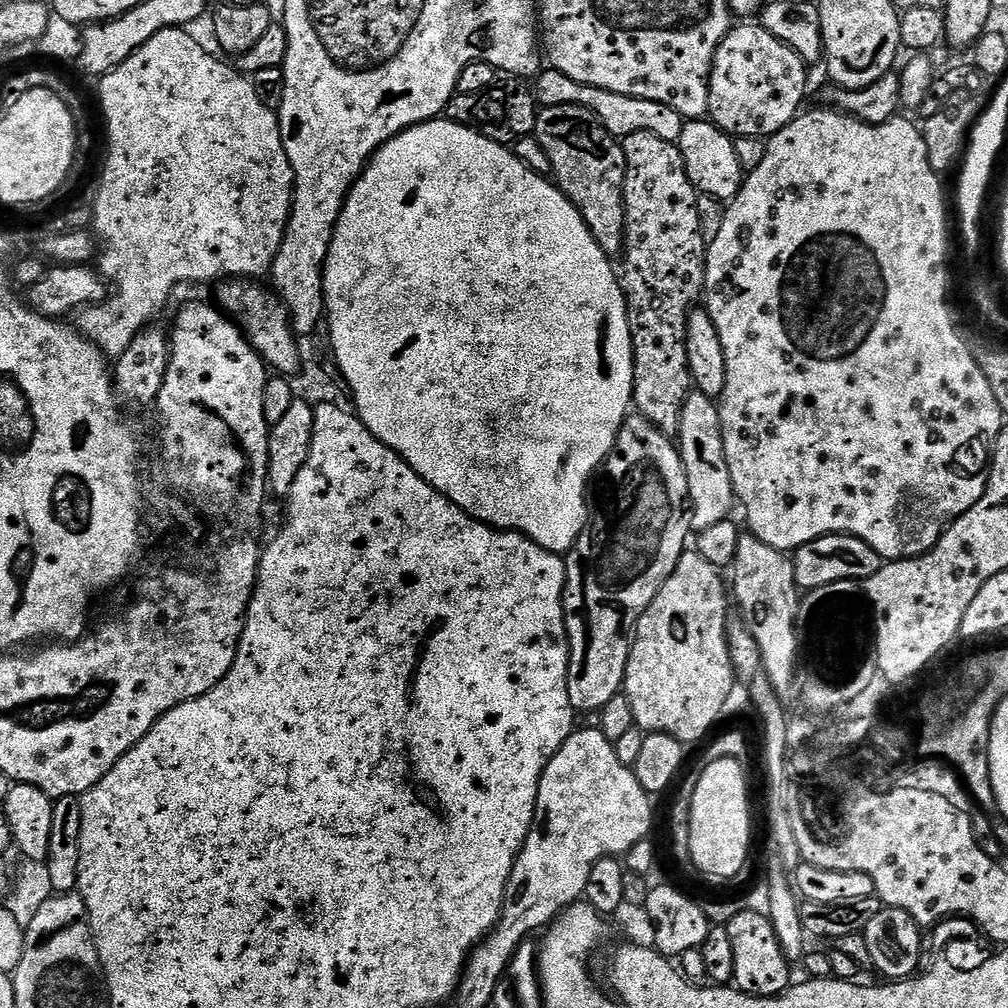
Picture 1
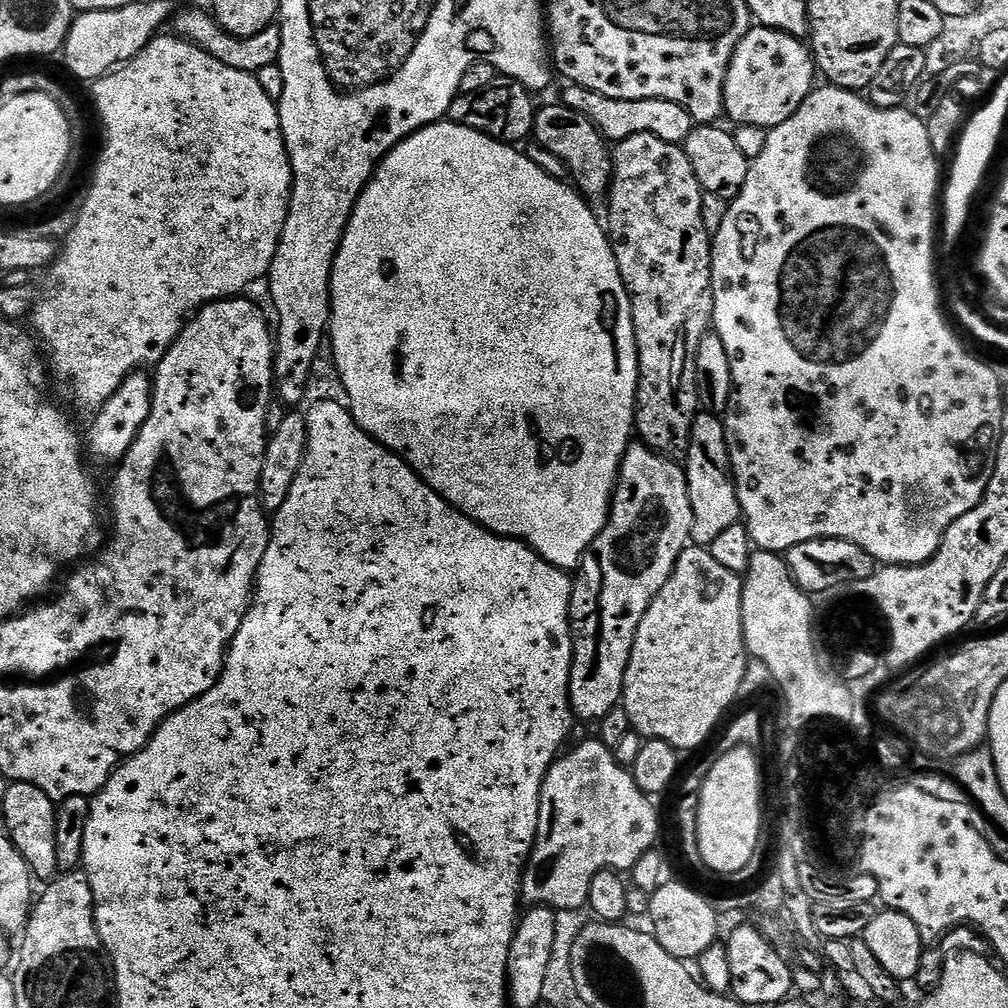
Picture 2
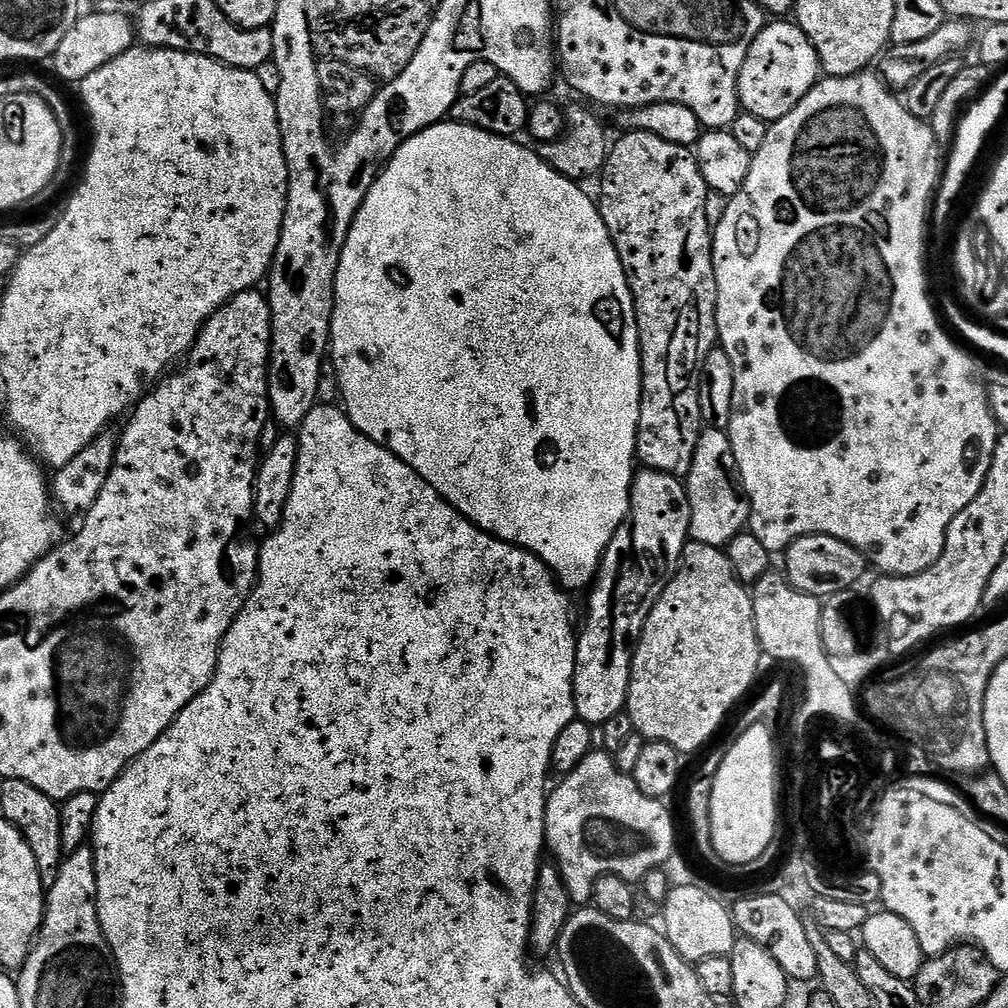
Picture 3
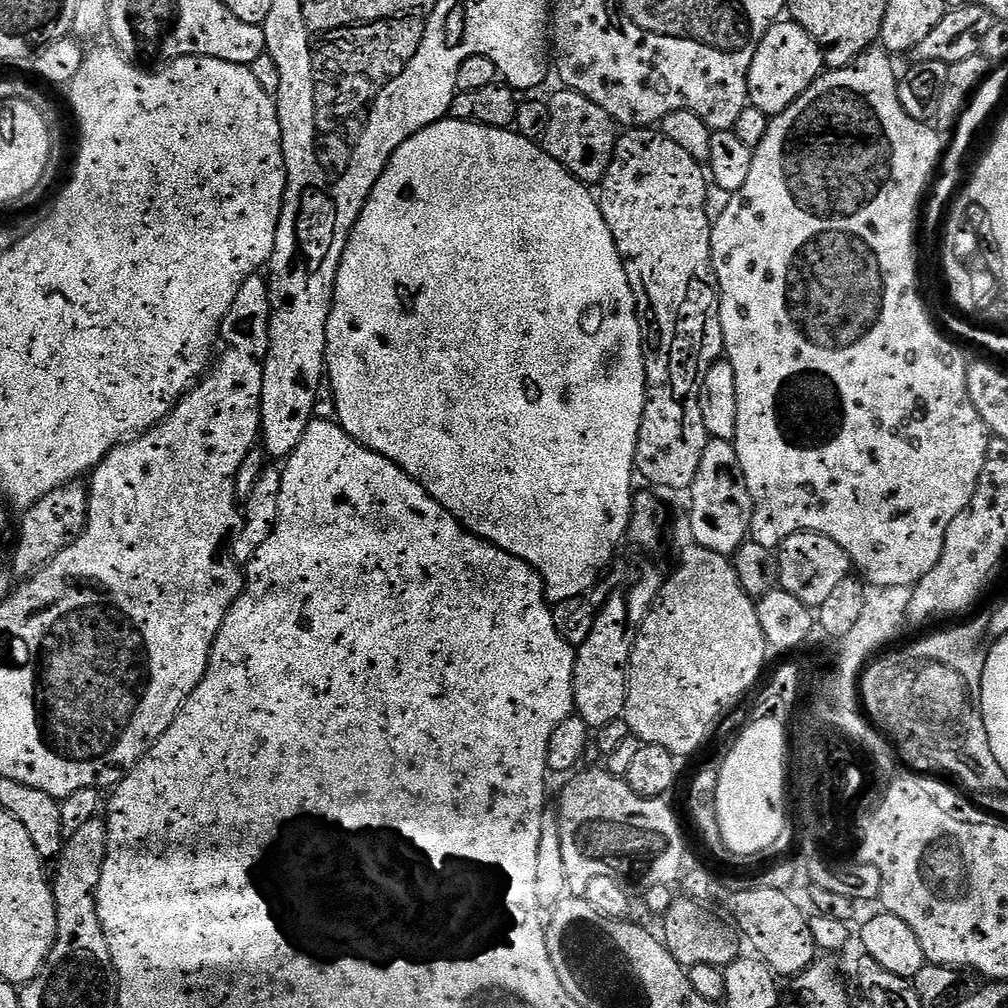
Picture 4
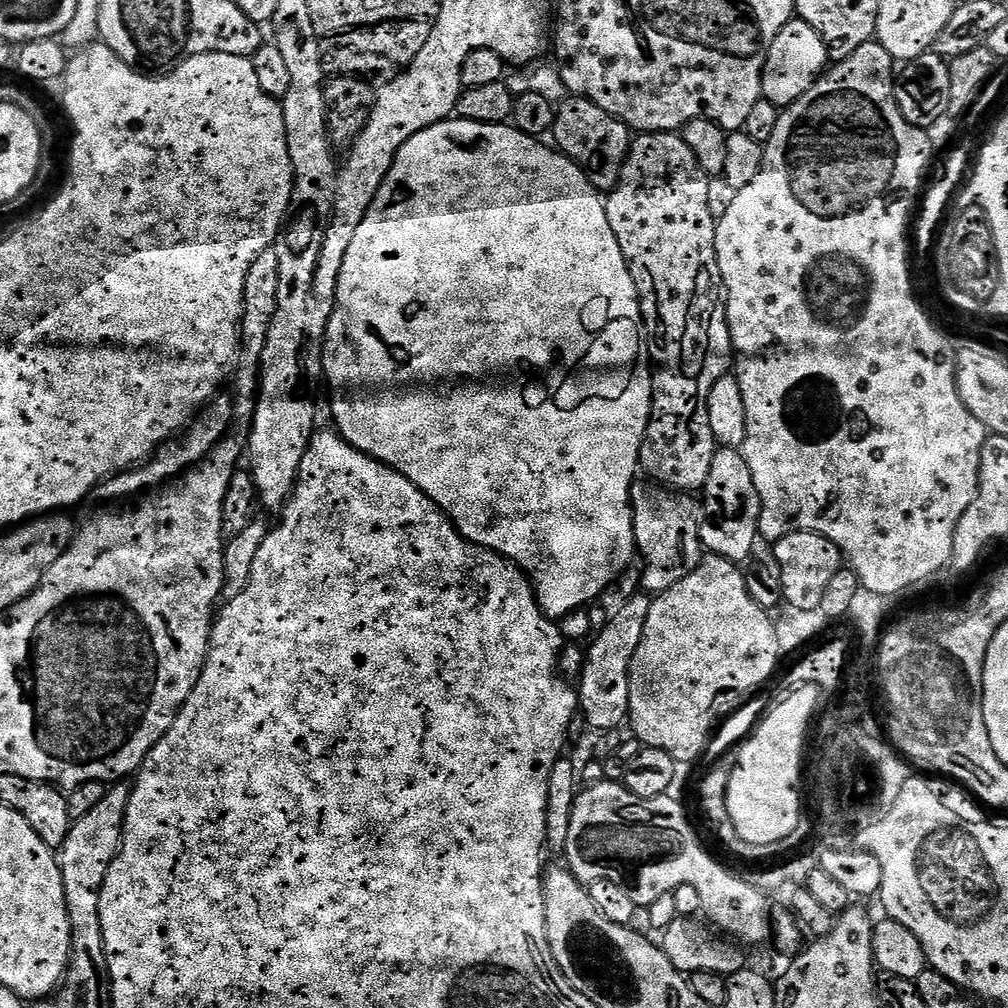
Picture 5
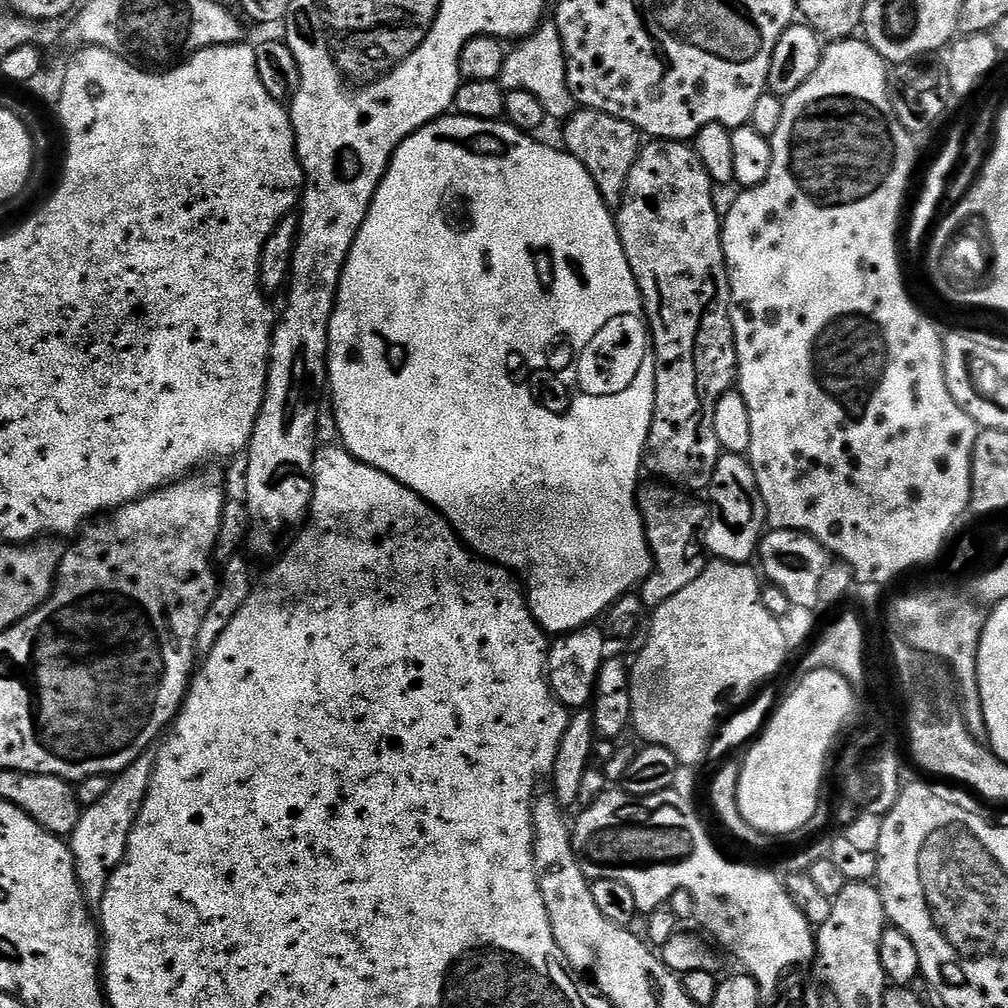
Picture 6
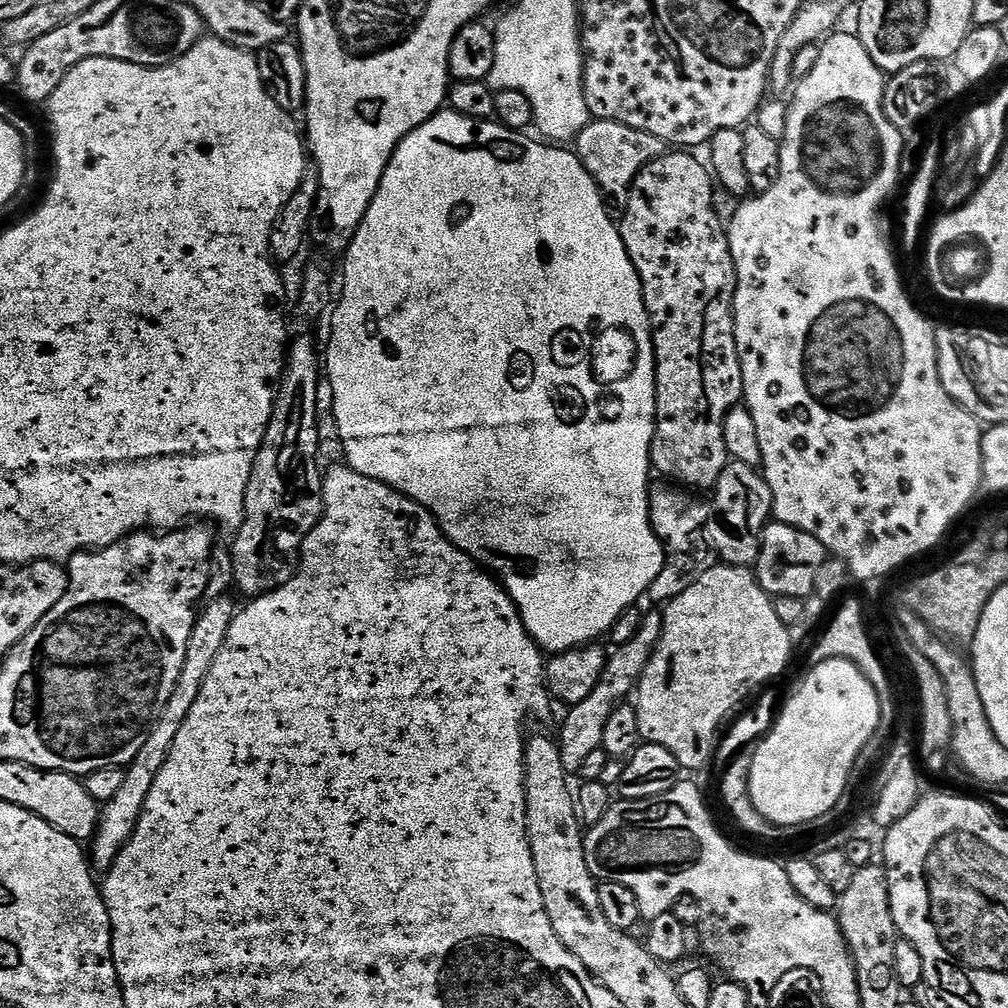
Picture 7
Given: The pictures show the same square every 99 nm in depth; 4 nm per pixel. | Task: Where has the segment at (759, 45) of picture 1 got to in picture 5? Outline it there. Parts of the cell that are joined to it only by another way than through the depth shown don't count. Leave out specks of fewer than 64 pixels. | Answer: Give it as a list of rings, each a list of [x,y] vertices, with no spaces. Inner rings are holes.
[[[793,18],[786,26],[782,26],[778,38],[774,38],[766,54],[761,97],[774,102],[776,108],[786,109],[798,102],[798,98],[802,98],[802,94],[806,94],[810,86],[814,86],[814,82],[824,75],[829,64],[828,45],[818,34],[818,30],[814,30],[814,26],[810,26],[805,20]]]

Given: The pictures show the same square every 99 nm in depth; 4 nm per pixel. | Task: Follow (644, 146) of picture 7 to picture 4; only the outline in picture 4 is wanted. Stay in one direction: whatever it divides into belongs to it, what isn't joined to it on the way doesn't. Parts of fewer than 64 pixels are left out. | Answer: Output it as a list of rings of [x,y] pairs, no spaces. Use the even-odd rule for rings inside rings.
[[[559,90],[548,104],[548,125],[542,137],[542,147],[554,162],[561,164],[574,178],[589,186],[599,185],[614,158],[618,139],[618,125],[615,120],[594,106],[594,102],[584,99],[582,94]]]

